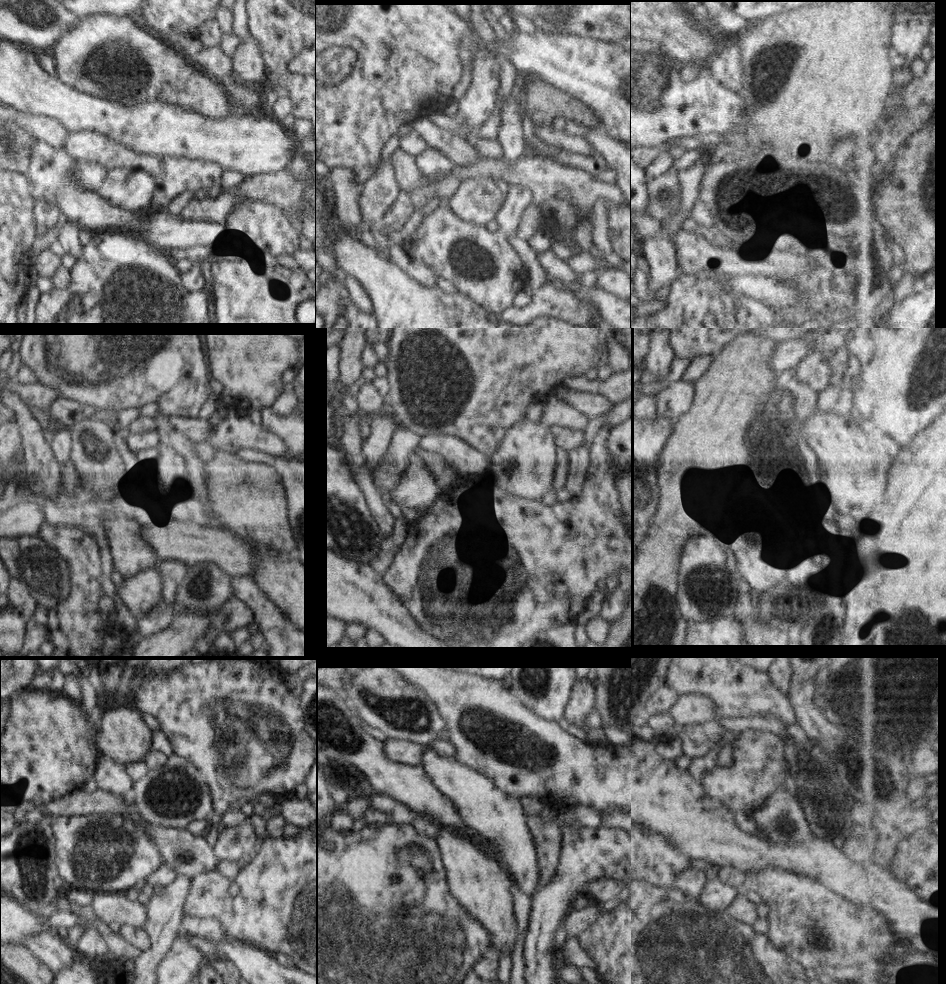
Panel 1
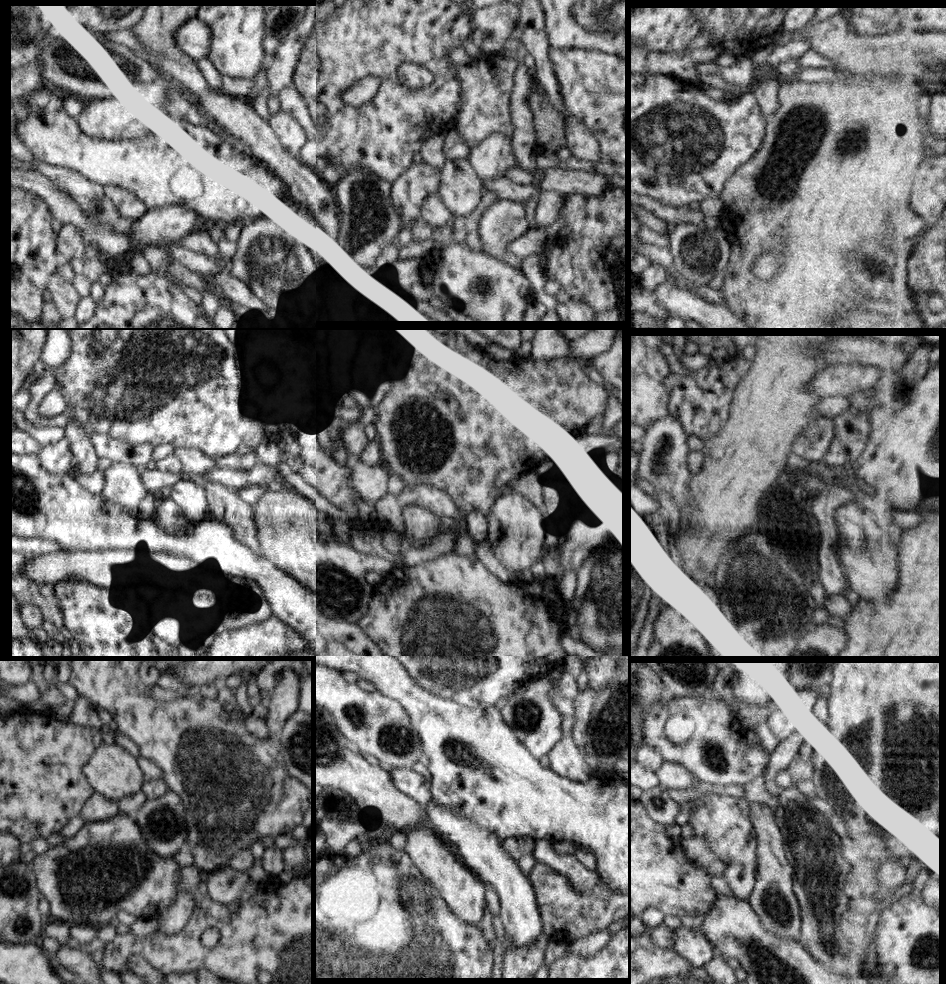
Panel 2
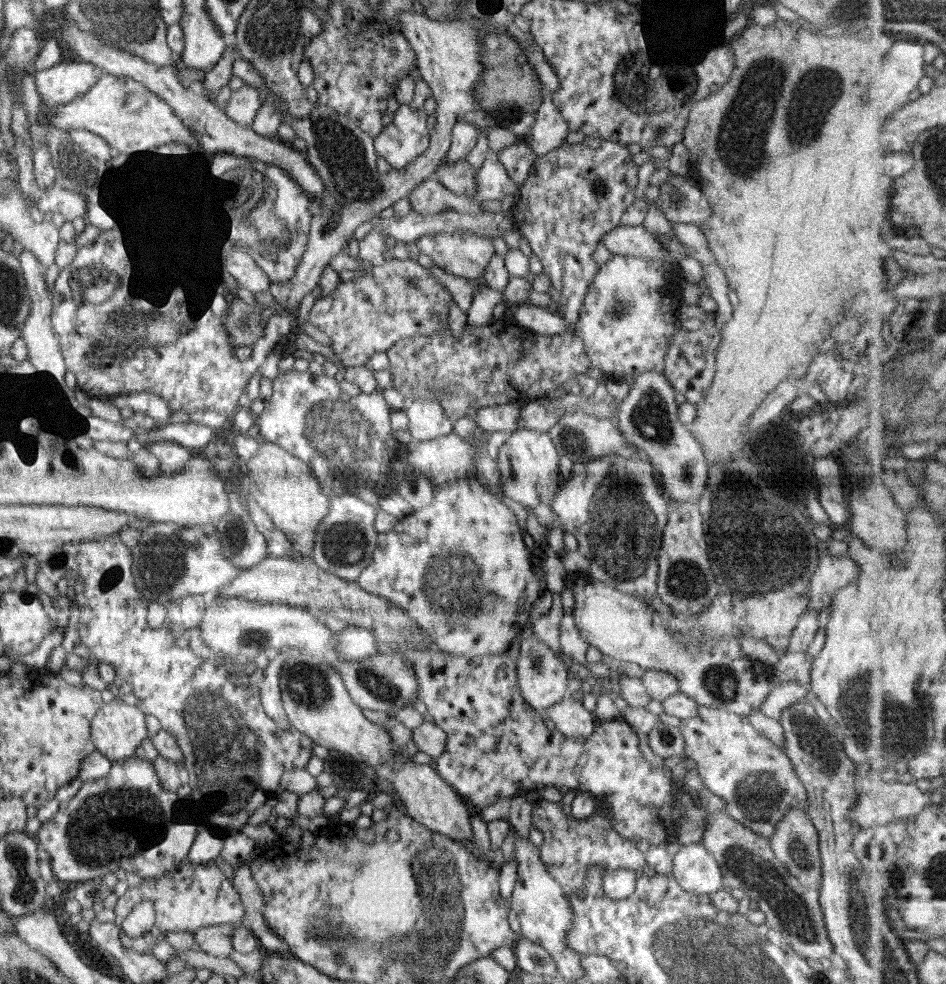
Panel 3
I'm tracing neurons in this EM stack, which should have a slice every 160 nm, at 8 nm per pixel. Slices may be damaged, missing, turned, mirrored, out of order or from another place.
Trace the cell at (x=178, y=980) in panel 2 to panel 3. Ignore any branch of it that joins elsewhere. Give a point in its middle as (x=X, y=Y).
(x=217, y=940)

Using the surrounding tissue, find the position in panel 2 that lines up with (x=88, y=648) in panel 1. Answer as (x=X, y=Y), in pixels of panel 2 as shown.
(x=94, y=686)

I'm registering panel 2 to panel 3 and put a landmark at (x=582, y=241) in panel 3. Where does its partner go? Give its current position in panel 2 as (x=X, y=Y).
(x=599, y=278)

